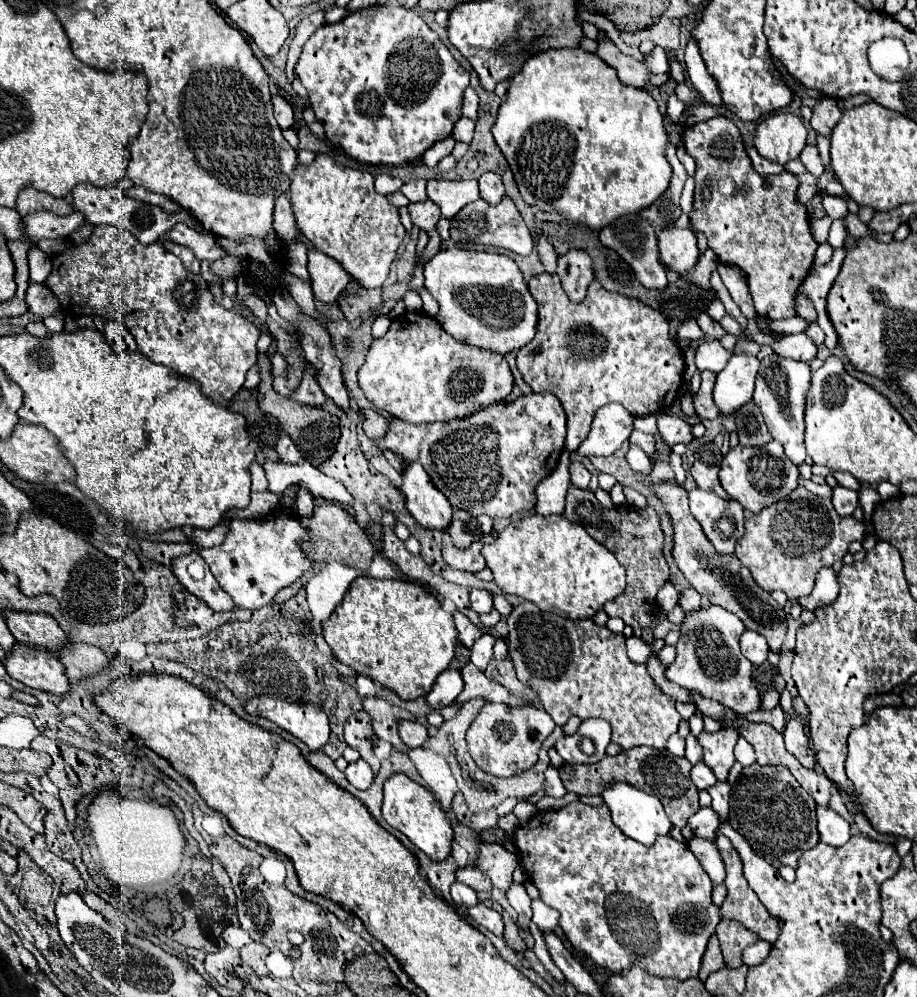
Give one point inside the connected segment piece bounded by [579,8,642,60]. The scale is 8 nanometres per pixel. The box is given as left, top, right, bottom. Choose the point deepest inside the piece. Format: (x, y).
(600, 21)

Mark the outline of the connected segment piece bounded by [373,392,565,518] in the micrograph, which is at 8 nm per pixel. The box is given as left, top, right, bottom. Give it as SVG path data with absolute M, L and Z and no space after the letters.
M525 394L515 402L501 402L493 406L485 406L479 412L449 420L449 422L433 422L433 424L409 424L403 420L391 420L389 430L383 438L373 440L379 450L395 452L405 464L421 462L425 472L431 476L437 490L449 498L453 508L463 508L471 512L471 516L487 514L491 518L501 516L509 518L523 510L535 508L535 484L555 470L555 464L563 452L565 444L565 412L561 402L553 394Z

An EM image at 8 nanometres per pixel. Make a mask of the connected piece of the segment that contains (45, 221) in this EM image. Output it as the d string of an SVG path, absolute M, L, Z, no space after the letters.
M75 210L69 216L53 216L51 212L31 212L23 218L27 234L33 240L41 238L69 238L73 232L77 232L81 226L87 224L83 220L83 214Z

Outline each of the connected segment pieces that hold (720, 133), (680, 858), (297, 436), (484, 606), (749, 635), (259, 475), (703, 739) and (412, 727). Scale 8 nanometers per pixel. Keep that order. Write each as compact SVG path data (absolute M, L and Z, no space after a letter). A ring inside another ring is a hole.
M715 116L703 122L697 122L693 126L687 126L683 130L683 142L687 148L687 154L695 160L697 164L697 172L695 172L695 210L689 216L691 218L691 226L699 232L703 232L709 240L709 246L715 250L717 258L723 264L735 264L745 272L747 284L749 284L749 292L753 296L753 304L755 310L761 318L767 320L787 320L797 316L795 310L795 292L799 290L799 284L803 284L811 262L813 262L813 254L817 250L817 242L813 240L811 232L809 232L809 216L805 210L805 204L799 204L795 200L795 190L799 186L797 176L783 172L779 176L763 176L759 174L745 150L745 142L743 136L739 132L739 128L727 120L725 116ZM721 178L731 178L735 182L735 186L741 184L749 184L751 194L741 196L741 194L733 194L733 196L723 196L719 192L719 180Z
M573 802L573 804L567 804L561 810L539 812L527 824L519 826L517 832L515 832L515 846L517 846L517 856L519 856L519 862L523 864L525 874L529 876L529 880L541 892L541 900L561 914L559 926L563 928L563 934L567 936L567 940L577 950L585 952L597 966L607 968L609 972L619 972L619 970L625 970L625 968L631 968L631 966L639 966L641 970L645 970L651 976L677 978L677 980L687 980L687 978L697 976L707 940L715 932L715 926L719 924L721 918L719 918L719 908L715 908L713 902L711 902L713 884L711 884L707 872L699 866L699 860L691 852L687 852L687 848L683 844L679 844L671 836L659 836L653 846L643 846L637 840L631 840L629 836L623 836L623 832L619 832L619 828L615 828L615 824L611 820L611 812L605 804L587 806L587 804L581 804L581 802Z
M259 354L259 376L261 376L261 382L259 382L259 406L265 414L271 414L279 420L279 424L283 426L283 430L291 436L291 440L295 442L295 446L301 450L303 458L307 462L311 462L313 466L319 466L323 464L331 454L333 454L333 448L339 440L339 418L325 412L323 408L315 408L315 406L303 406L299 404L297 400L291 400L291 398L283 398L279 396L273 386L271 386L271 362L265 354Z
M471 588L469 590L469 600L471 600L471 608L475 608L475 612L489 612L493 608L493 600L485 590L477 590Z
M745 630L739 644L743 648L743 656L747 656L747 660L753 662L755 666L759 666L759 664L763 664L767 660L769 646L767 646L767 642L765 642L765 638L761 634Z
M253 462L251 464L251 492L265 492L267 490L267 478L265 478L265 470Z
M719 728L717 732L701 732L697 736L703 746L703 762L715 772L719 780L725 780L731 766L735 764L733 748L739 734L733 728Z
M403 722L399 726L399 736L401 740L409 746L409 748L419 748L427 742L429 734L427 734L427 728L419 722Z

